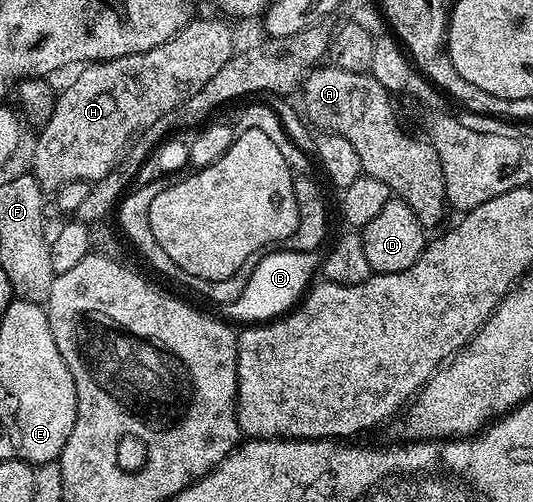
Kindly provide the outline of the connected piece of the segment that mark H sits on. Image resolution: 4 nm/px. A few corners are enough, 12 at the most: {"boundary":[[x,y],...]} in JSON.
{"boundary":[[190,19],[146,52],[90,62],[37,148],[42,189],[100,182],[234,56]]}

